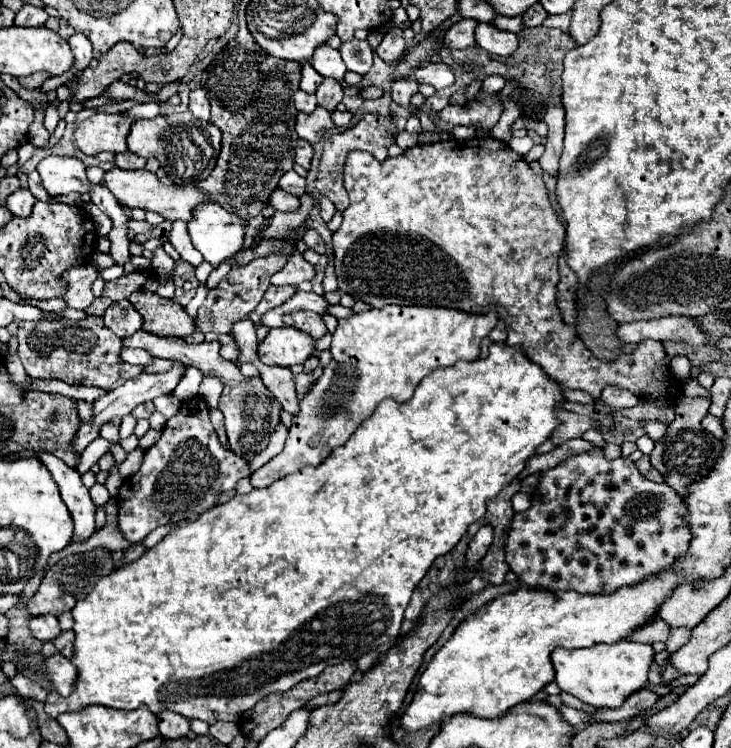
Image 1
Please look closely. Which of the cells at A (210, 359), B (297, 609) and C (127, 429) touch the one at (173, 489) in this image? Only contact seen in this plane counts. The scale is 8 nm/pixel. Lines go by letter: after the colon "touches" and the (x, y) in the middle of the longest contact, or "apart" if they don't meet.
A: touches (237, 454)
B: touches (198, 515)
C: apart

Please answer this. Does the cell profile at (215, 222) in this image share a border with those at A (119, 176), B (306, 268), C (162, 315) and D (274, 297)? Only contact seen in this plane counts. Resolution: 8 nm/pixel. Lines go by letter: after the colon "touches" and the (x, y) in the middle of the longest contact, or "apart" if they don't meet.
A: touches (198, 206)
B: apart
C: apart
D: apart

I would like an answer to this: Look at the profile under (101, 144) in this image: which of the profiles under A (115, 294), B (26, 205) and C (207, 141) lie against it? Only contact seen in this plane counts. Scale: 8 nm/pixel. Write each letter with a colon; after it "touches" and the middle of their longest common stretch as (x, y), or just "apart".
A: apart
B: apart
C: touches (128, 135)

